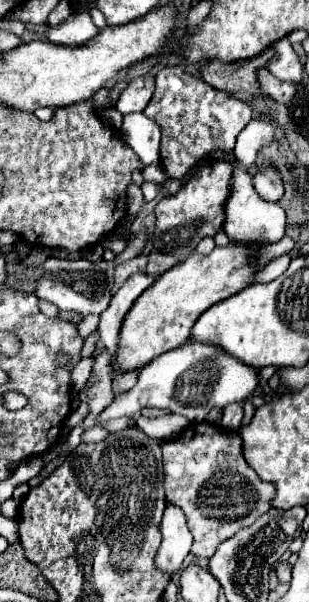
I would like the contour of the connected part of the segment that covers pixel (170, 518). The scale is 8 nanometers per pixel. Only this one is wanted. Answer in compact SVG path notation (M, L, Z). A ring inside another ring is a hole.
M166 503L160 531L162 531L162 543L156 553L156 567L172 575L174 571L182 569L182 561L190 553L192 545L192 535L186 527L186 517L176 505Z

